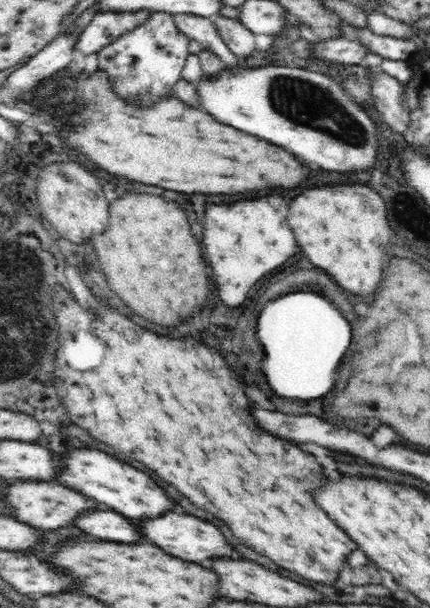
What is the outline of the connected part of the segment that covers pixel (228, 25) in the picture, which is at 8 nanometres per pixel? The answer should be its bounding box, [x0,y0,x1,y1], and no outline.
[214,16,256,58]

